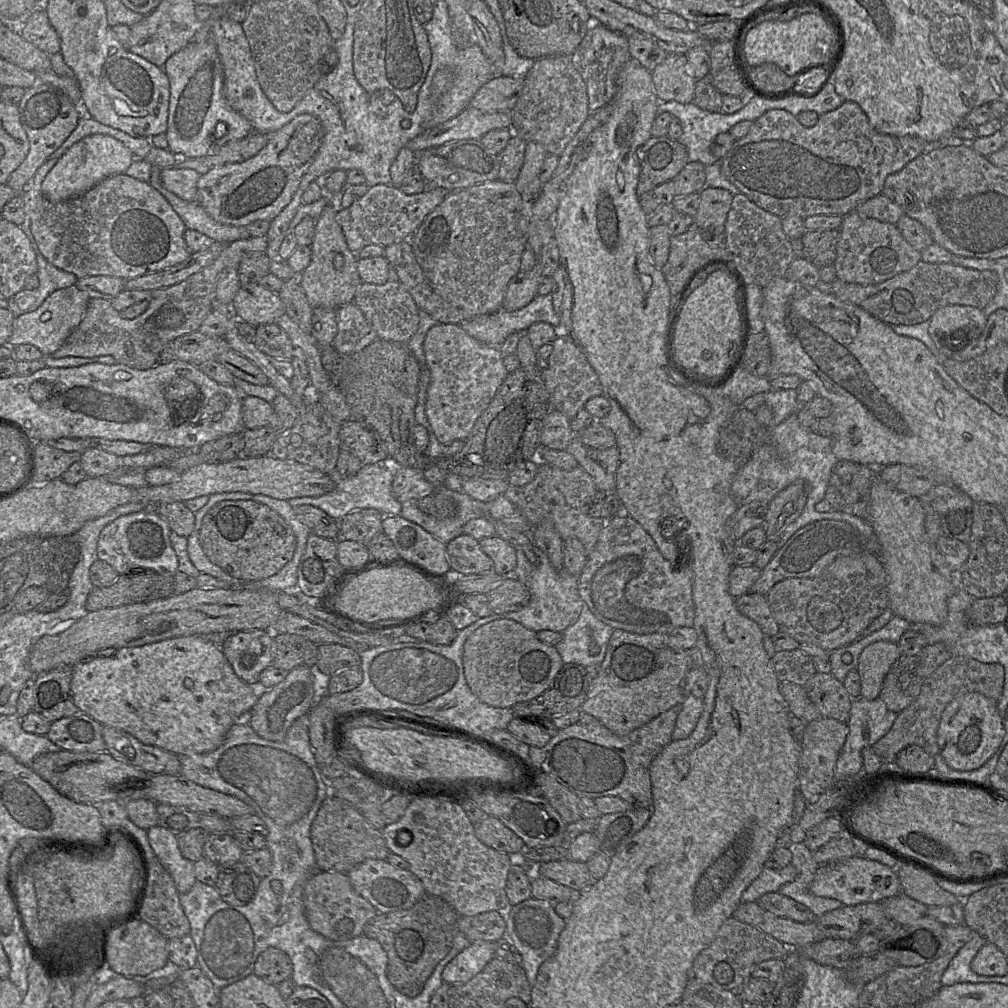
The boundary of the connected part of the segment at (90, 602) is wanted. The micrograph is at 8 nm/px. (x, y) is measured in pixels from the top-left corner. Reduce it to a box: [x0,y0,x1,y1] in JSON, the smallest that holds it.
[86,570,175,612]

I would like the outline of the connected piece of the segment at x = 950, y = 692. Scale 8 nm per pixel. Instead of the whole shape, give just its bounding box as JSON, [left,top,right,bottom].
[871,656,1004,764]

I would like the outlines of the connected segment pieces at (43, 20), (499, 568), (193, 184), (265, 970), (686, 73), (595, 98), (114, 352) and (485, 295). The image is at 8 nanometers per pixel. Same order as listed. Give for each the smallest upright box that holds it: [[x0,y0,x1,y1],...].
[[19,9,60,55],[479,535,517,577],[161,168,200,202],[253,947,293,985],[651,53,696,102],[570,22,632,114],[50,236,267,370],[410,190,533,317]]

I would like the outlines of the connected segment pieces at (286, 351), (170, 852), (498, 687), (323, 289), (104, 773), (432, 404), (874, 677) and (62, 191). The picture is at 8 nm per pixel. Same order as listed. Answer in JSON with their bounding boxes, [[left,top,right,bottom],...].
[[254,323,294,361],[147,825,196,893],[463,619,564,708],[299,197,363,309],[30,750,153,805],[424,323,508,445],[856,641,899,700],[42,134,134,203]]

